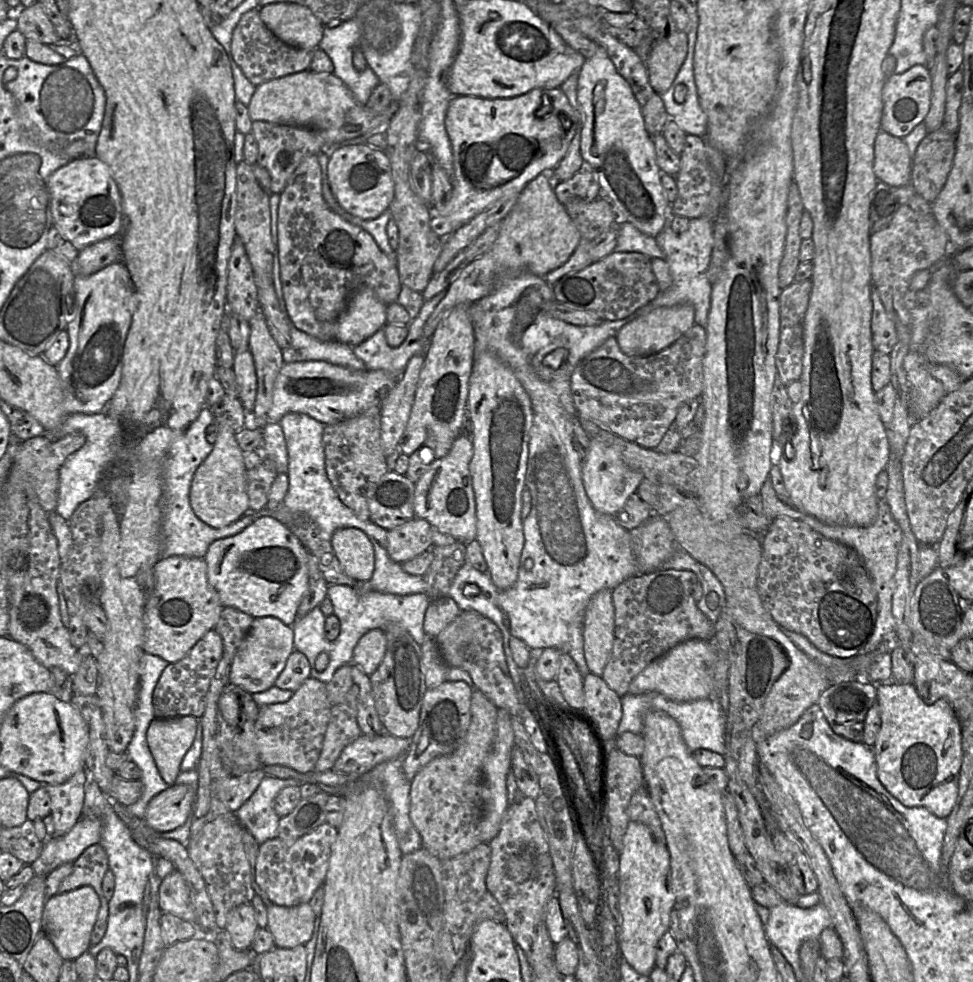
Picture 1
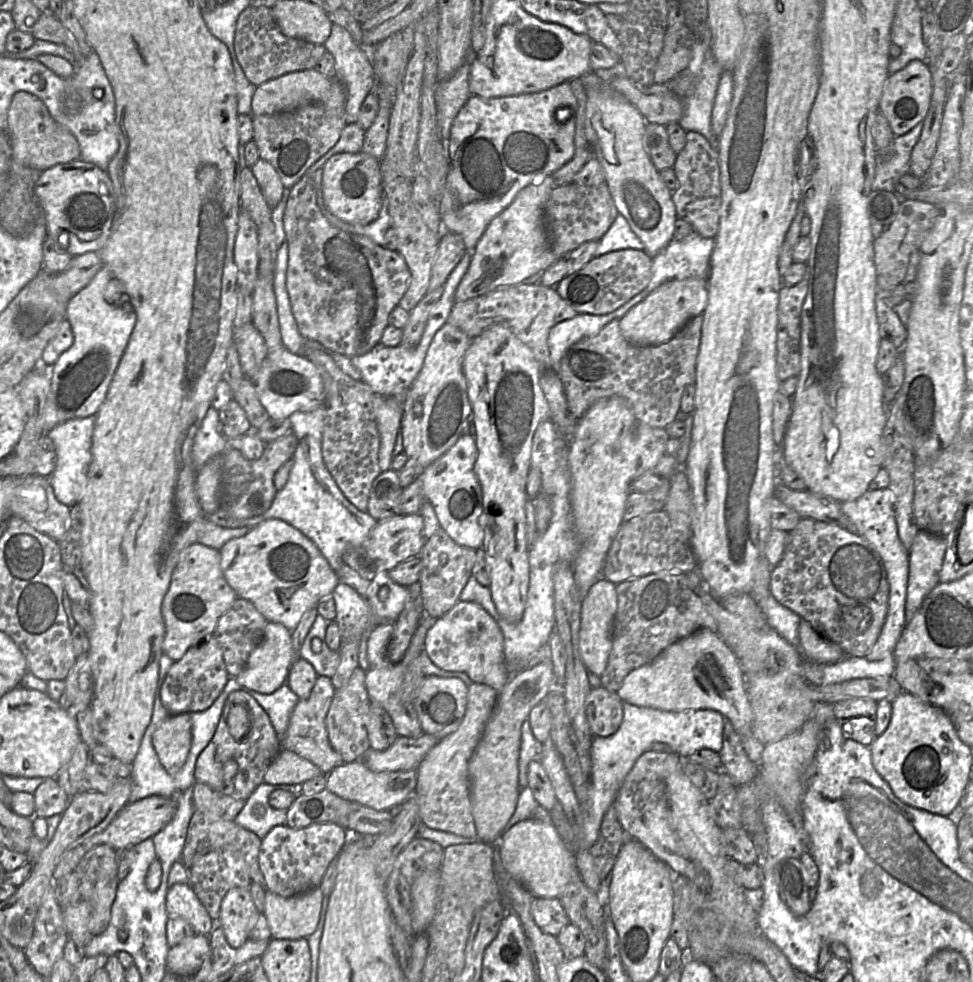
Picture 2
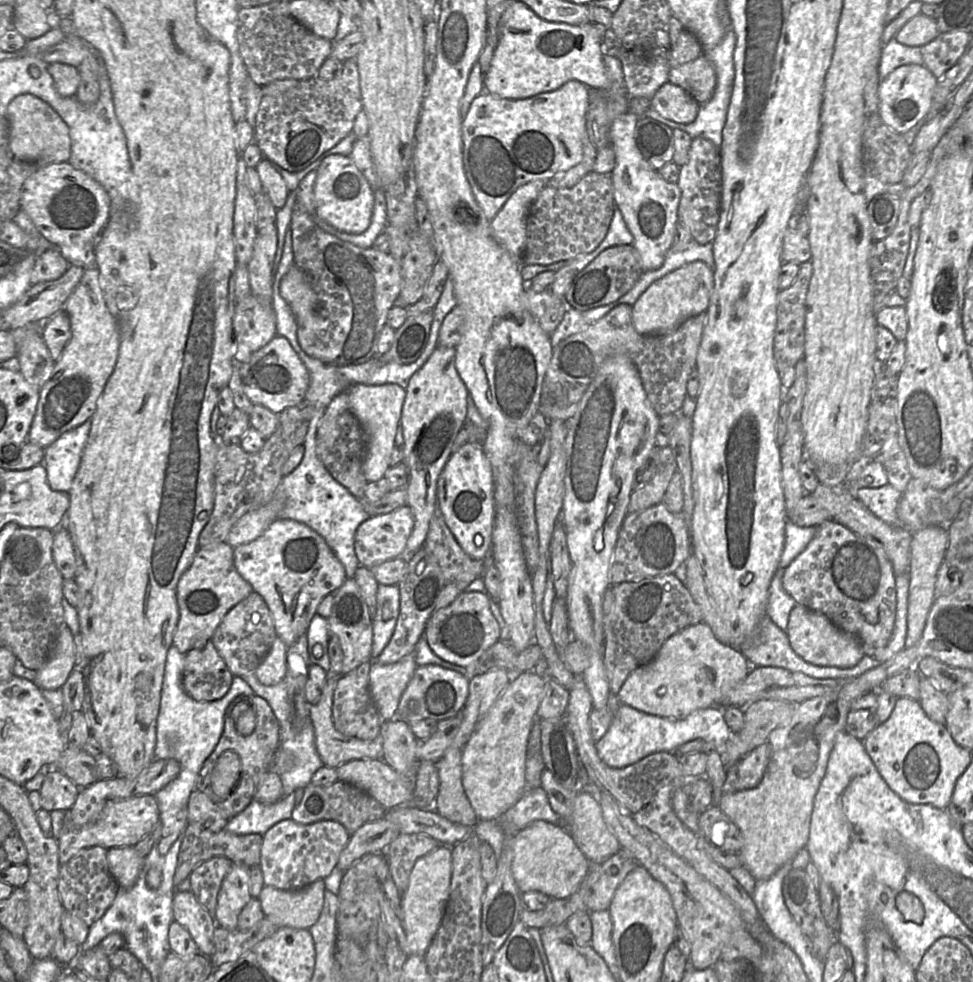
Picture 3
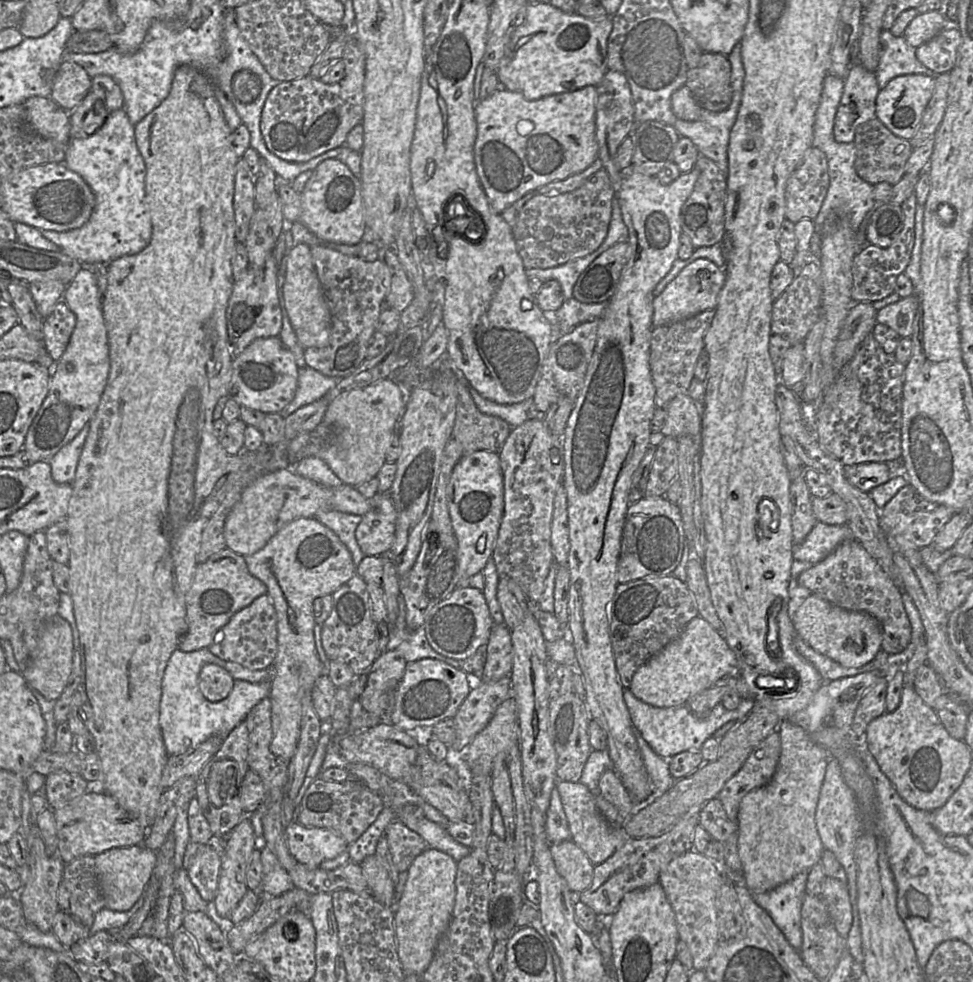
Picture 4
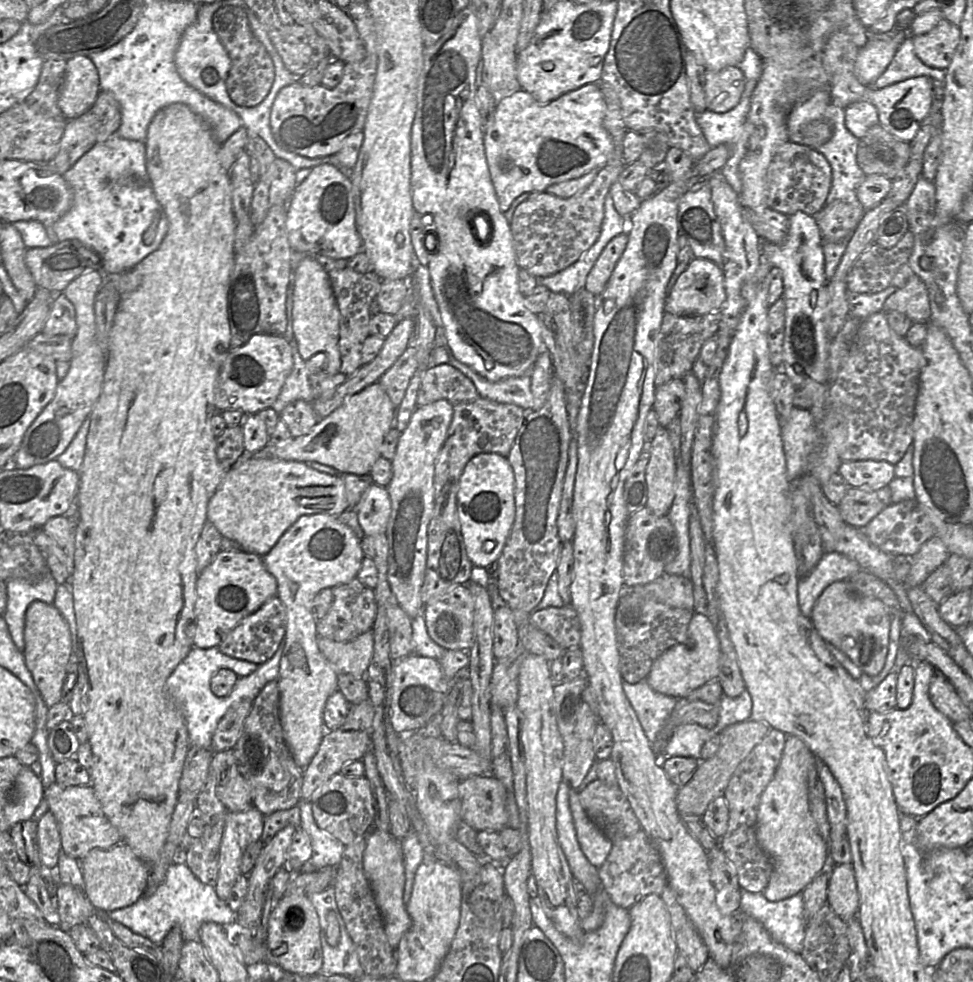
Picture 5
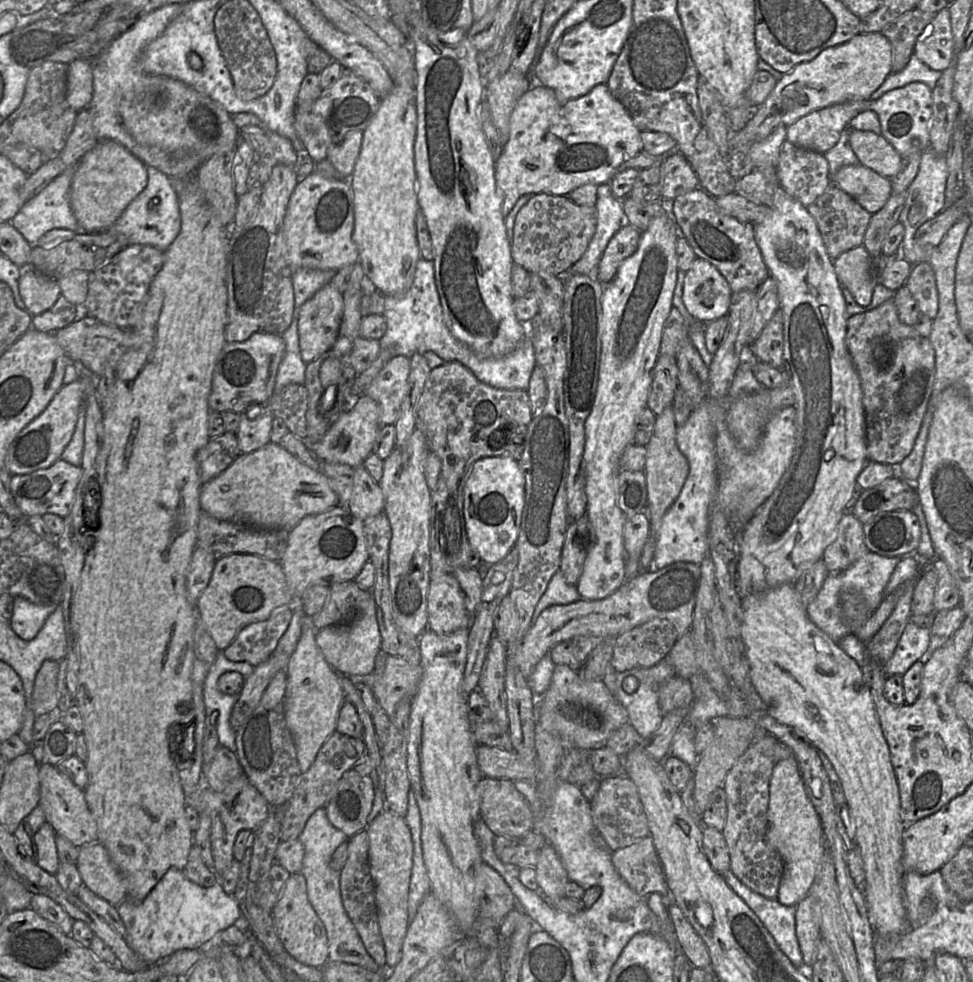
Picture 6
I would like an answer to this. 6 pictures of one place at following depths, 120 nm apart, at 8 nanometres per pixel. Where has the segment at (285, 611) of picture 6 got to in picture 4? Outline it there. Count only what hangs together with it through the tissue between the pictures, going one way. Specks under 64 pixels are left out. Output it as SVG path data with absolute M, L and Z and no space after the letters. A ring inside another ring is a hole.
M268 594L261 595L236 612L216 634L209 650L223 660L236 662L252 670L269 669L278 650L277 614L271 597Z

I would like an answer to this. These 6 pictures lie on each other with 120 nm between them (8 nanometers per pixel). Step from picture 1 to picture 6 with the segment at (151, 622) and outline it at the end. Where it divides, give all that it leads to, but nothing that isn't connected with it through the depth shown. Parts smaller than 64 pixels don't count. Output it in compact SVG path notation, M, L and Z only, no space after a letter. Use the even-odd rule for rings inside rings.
M233 553L217 559L209 584L198 598L195 608L197 621L204 625L219 651L223 651L245 626L267 619L279 606L291 605L291 609L302 608L301 603L302 599L292 600L292 592L280 561L255 554Z

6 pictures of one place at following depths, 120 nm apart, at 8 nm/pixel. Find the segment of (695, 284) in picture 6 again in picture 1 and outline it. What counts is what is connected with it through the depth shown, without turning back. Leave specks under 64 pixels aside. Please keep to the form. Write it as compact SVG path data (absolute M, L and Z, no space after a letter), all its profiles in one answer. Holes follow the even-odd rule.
M689 303L656 308L624 325L616 335L617 343L628 356L646 357L656 354L669 347L691 328L695 323L694 316L694 307Z

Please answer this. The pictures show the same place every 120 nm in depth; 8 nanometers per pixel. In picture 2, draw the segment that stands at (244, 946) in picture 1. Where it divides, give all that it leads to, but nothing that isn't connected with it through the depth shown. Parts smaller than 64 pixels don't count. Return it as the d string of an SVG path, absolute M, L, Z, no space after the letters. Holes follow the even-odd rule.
M249 888L230 889L221 902L218 922L227 942L233 948L242 946L254 928L259 912L253 902Z

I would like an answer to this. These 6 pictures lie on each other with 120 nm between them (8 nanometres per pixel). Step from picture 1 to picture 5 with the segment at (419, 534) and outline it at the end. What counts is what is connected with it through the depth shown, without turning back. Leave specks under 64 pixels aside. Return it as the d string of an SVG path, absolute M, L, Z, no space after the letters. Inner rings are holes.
M372 483L361 496L355 511L366 536L386 533L391 513L391 500L387 487Z

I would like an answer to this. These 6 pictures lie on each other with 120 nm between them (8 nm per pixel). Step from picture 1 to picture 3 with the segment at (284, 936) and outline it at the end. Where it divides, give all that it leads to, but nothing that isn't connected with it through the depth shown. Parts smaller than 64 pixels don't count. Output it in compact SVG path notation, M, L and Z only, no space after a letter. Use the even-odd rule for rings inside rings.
M318 879L299 890L280 890L264 886L259 900L262 911L277 928L309 929L322 911L325 883Z

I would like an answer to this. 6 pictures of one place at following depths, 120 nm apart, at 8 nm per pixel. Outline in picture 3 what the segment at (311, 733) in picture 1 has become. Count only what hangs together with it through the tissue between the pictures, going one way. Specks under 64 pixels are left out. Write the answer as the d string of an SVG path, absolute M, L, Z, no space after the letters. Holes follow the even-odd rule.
M329 674L316 704L309 708L309 721L313 725L317 752L324 766L337 768L341 764L357 759L379 759L383 757L383 742L380 735L372 740L348 737L336 730L332 719L332 703L338 676Z

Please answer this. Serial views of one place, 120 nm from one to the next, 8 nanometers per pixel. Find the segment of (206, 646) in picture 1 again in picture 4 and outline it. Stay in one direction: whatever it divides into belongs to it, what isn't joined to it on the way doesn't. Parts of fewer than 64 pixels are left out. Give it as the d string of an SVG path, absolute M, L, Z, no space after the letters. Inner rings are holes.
M214 663L204 665L199 674L199 688L213 702L226 698L233 689L234 681L225 668Z

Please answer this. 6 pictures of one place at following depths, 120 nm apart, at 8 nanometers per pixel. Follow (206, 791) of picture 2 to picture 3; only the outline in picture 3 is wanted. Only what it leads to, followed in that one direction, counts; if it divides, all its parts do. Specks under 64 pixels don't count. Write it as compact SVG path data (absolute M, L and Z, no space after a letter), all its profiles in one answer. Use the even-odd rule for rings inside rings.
M194 789L188 802L188 823L196 822L205 829L218 832L225 828L229 819L206 794Z

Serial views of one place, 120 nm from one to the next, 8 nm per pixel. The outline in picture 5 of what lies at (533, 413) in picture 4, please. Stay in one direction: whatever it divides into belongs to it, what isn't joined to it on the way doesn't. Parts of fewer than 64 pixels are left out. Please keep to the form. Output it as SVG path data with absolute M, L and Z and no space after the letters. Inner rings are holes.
M450 352L449 355L449 364L467 376L483 398L502 404L514 404L523 408L526 412L531 410L533 406L531 392L533 368L529 371L530 373L523 376L492 382L458 361Z

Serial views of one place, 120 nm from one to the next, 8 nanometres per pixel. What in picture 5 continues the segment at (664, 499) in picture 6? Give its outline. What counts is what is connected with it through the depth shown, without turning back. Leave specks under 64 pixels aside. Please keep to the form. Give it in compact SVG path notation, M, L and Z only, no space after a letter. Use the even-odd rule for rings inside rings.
M660 425L652 441L646 469L647 505L656 516L669 513L675 497L676 458L666 427Z

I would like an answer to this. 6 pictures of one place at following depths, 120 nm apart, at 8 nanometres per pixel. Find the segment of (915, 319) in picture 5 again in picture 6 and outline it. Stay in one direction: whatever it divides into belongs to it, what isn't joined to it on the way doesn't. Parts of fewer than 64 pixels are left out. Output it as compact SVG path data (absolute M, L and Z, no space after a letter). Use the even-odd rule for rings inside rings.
M927 262L913 265L905 286L917 301L920 312L933 320L938 311L938 292L932 267Z

